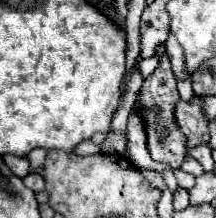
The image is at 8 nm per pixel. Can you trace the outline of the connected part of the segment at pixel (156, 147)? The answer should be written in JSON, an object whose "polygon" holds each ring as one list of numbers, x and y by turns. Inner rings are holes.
{"polygon":[[159,46,157,56,159,56,161,64,159,64,159,68,155,68,155,72,149,78,145,78,135,106,141,108,141,116,145,120,147,144,149,144,151,158,157,162,165,162,173,168,179,168,185,158,185,138,173,120,173,108,175,108,175,102,179,100,179,92,177,92,177,82,175,82,173,70,171,70,171,62,165,54,165,46]]}

